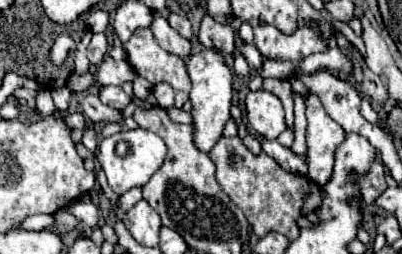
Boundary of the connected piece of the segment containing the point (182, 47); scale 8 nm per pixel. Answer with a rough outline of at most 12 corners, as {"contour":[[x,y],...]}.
{"contour":[[154,16],[152,32],[158,44],[188,58],[192,42],[182,38],[164,16]]}

